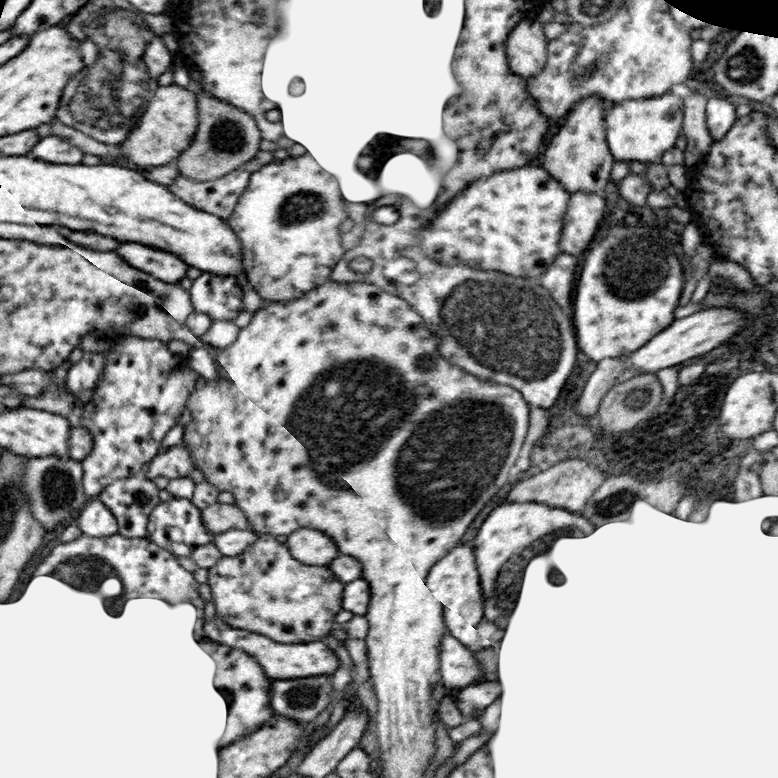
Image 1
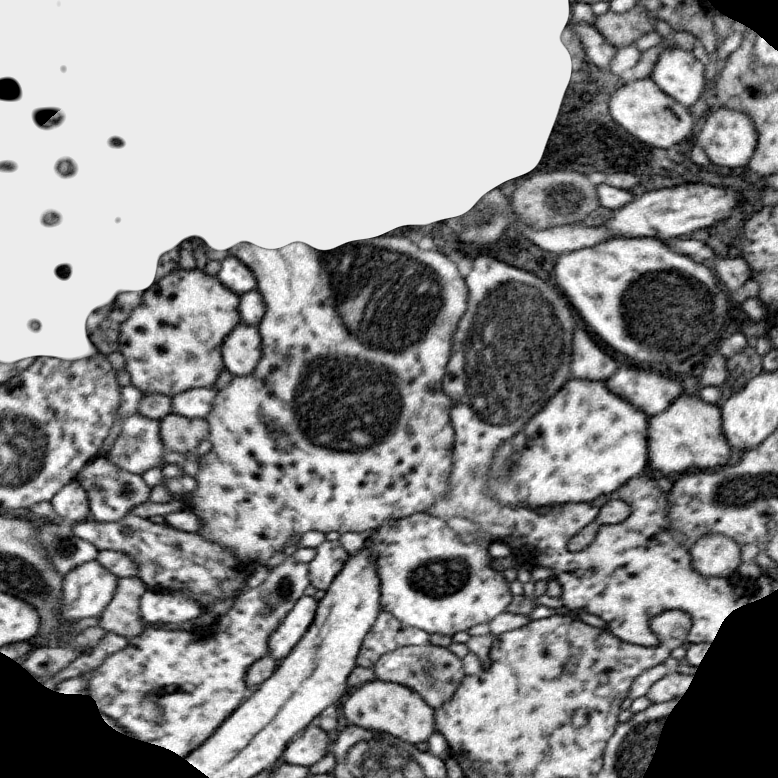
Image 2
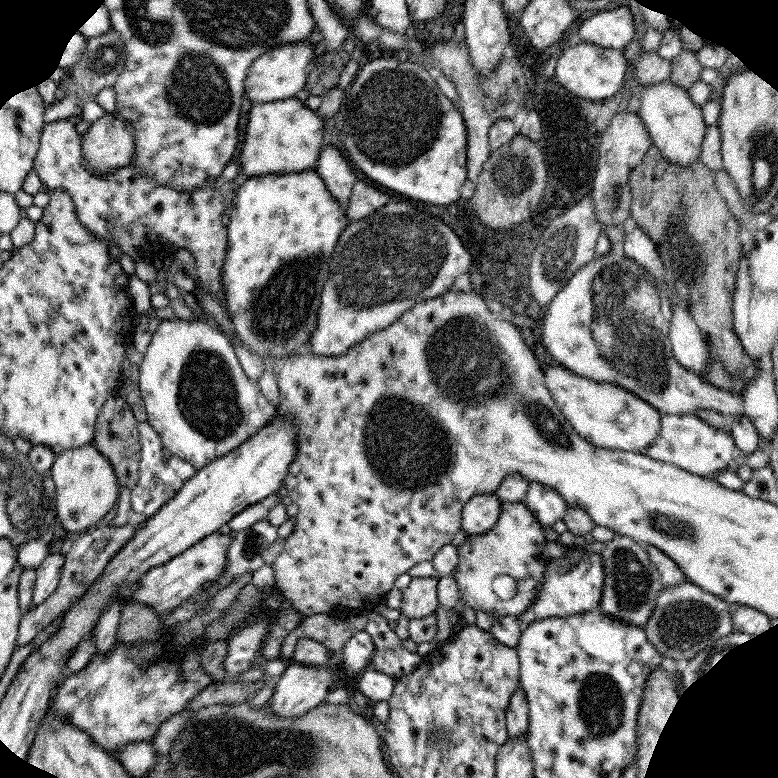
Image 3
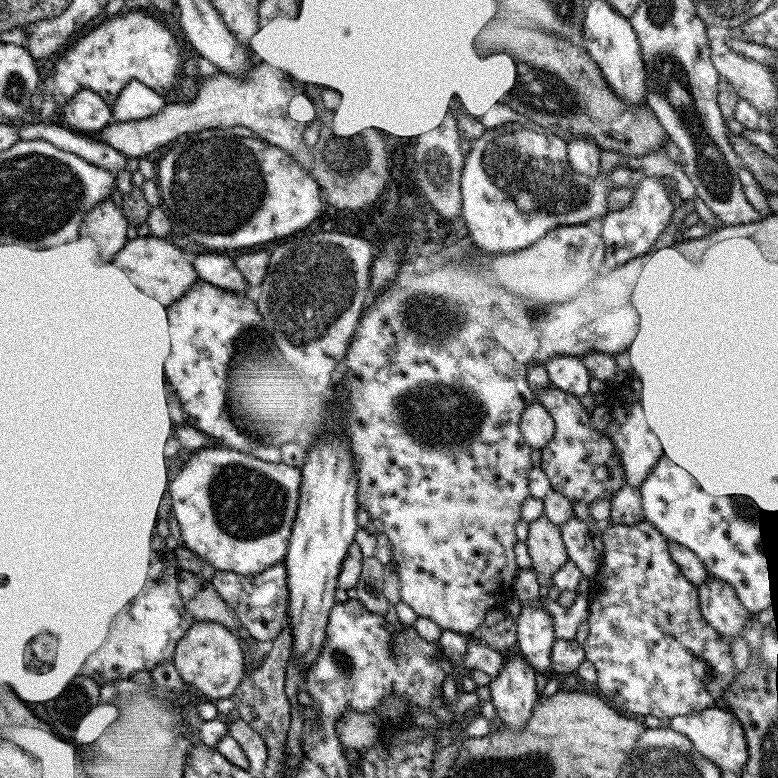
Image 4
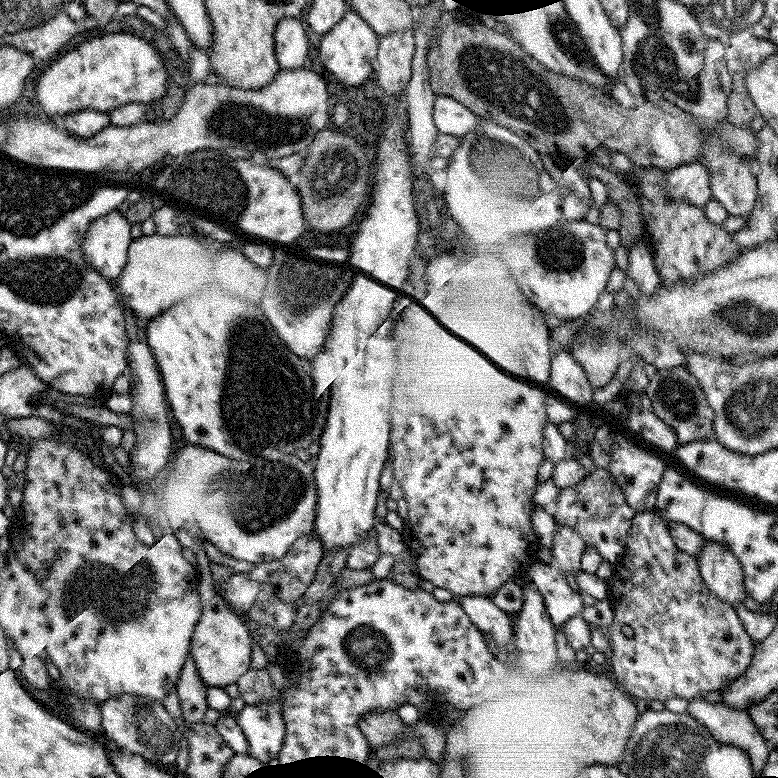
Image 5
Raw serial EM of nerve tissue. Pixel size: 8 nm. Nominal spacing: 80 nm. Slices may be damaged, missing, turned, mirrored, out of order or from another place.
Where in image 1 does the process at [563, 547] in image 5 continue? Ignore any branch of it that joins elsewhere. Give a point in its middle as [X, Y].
[219, 517]

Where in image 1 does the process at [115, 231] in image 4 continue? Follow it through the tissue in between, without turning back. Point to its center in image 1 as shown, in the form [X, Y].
[641, 131]

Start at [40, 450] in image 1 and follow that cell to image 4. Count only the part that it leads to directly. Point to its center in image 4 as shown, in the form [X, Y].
[514, 693]

